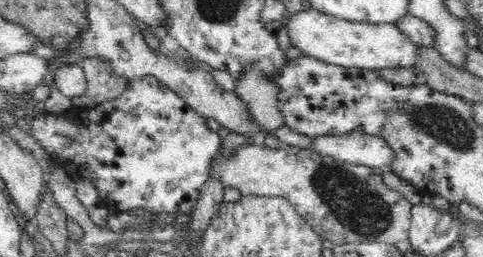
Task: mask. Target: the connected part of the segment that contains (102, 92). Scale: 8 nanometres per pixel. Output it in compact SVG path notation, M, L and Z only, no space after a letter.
M91 57L81 65L88 85L84 95L72 99L72 107L78 112L84 108L97 107L104 101L121 97L129 85L125 77L117 76L111 64L101 57Z

